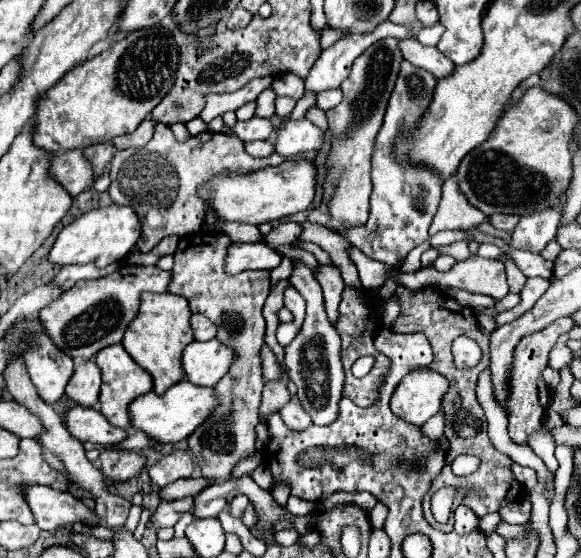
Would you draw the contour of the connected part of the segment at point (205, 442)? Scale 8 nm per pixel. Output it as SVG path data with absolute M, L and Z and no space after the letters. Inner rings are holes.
M200 231L180 237L178 249L174 253L172 283L168 287L170 293L188 299L192 313L202 313L212 319L218 325L216 337L238 353L230 373L226 373L214 387L220 397L220 407L188 437L190 451L198 459L202 475L212 481L230 479L234 467L240 461L254 457L254 427L260 423L258 407L264 387L258 353L264 345L266 323L262 317L262 307L270 291L270 273L244 271L240 275L226 275L224 255L228 255L228 243L232 243L230 237L218 231Z

